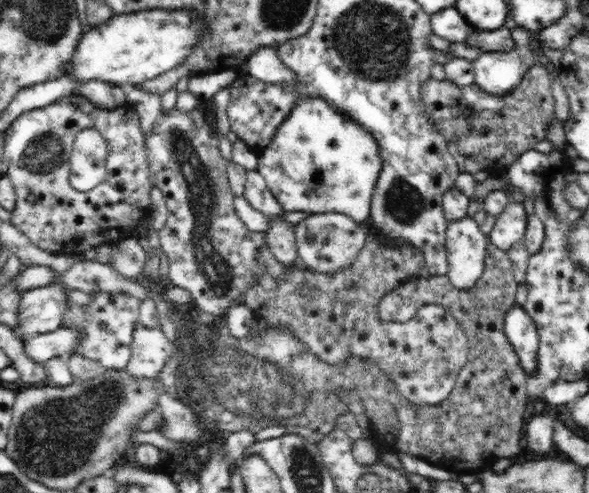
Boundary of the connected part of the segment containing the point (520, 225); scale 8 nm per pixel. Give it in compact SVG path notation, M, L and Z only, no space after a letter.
M513 201L496 216L493 230L488 234L488 240L501 251L508 252L524 238L528 214L523 207L523 203Z

